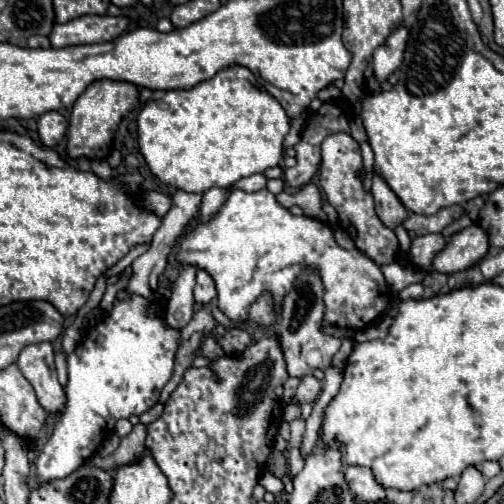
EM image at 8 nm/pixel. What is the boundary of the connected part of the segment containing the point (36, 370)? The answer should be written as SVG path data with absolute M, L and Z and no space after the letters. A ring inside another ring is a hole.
M38 342L22 348L18 356L18 368L26 380L34 386L38 402L48 412L64 408L64 388L56 378L54 348L50 342Z

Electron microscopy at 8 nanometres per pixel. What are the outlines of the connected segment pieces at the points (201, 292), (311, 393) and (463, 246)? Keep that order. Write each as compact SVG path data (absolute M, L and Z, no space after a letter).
M206 270L196 272L196 286L194 286L194 298L198 306L204 306L216 298L216 286L212 276L208 276Z
M306 376L306 378L302 378L302 382L300 382L298 390L296 390L296 400L300 404L306 404L306 402L312 404L318 398L320 390L322 390L322 384L314 376Z
M472 224L452 236L452 242L448 242L448 246L434 258L432 266L446 274L464 272L476 266L488 254L488 248L488 232L482 226Z

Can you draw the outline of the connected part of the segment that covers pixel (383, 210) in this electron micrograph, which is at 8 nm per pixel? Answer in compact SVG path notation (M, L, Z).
M374 174L372 180L372 194L376 204L376 214L388 228L396 228L408 218L408 210L404 208L404 204L400 204L400 198L388 188L388 184L378 174Z

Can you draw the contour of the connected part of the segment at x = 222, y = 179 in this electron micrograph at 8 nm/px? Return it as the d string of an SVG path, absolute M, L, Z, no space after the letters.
M228 66L214 78L188 90L168 90L160 100L150 100L138 114L138 146L150 170L166 184L184 192L206 192L212 186L226 188L240 178L278 166L284 156L284 136L290 120L280 102L258 86L256 76L240 66Z

